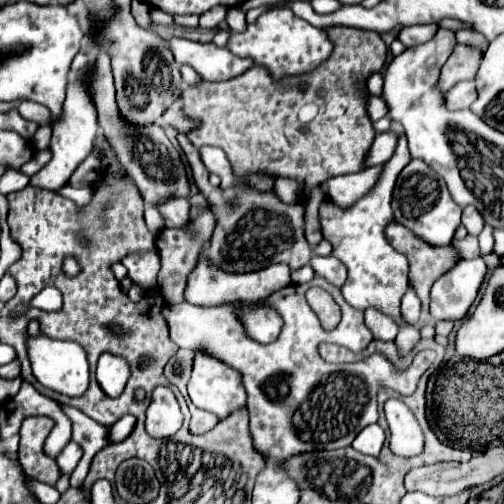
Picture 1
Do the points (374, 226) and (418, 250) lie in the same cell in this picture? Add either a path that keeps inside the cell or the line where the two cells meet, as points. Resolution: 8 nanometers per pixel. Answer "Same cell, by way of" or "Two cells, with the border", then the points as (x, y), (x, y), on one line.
Two cells, with the border (395, 220), (388, 223), (385, 236), (388, 243), (396, 251), (407, 255), (409, 261), (408, 283), (410, 287)

